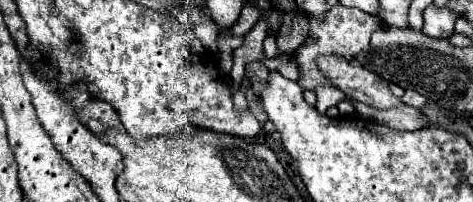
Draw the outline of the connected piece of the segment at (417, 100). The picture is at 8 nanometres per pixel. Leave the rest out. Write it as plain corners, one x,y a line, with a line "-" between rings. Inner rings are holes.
407,90
407,92
401,96
401,100
403,100
407,106
413,106
413,108
423,108
423,106
425,106
425,98
423,98
419,92
415,92
415,90

